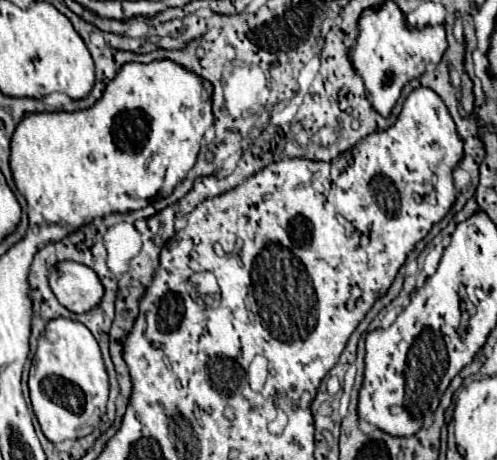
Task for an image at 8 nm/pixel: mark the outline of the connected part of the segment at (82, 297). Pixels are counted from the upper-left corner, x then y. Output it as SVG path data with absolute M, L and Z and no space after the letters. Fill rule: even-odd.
M78 262L58 264L50 274L50 288L58 302L74 314L90 312L104 296L104 286L96 272Z

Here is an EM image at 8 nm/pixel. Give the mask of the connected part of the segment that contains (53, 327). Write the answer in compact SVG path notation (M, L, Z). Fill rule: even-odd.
M50 320L38 340L28 386L40 430L52 444L88 436L98 426L100 416L106 414L110 388L106 366L92 332L74 320Z

